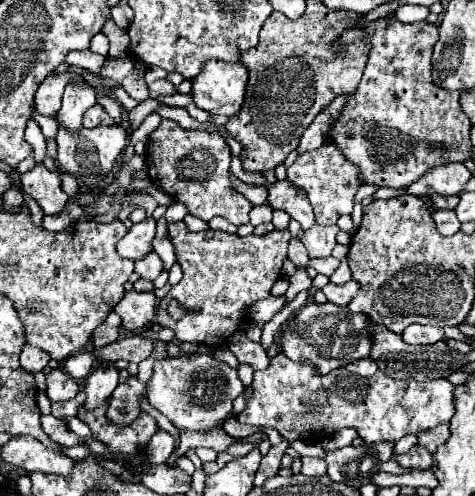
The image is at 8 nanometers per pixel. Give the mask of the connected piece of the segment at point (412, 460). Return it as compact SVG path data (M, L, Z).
M414 444L406 454L394 456L394 460L402 468L412 468L412 470L432 470L434 468L434 456L420 444Z

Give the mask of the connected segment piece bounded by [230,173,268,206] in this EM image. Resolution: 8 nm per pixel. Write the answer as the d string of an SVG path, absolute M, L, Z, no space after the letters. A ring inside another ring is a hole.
M230 173L230 179L234 184L234 187L238 192L244 194L244 196L254 205L260 206L268 204L268 190L264 186L248 185L240 181L232 173Z

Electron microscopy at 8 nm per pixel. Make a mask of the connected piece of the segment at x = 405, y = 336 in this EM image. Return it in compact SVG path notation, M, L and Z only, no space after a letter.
M410 324L402 332L402 340L406 344L436 344L444 336L442 328L434 326L422 326L422 324Z

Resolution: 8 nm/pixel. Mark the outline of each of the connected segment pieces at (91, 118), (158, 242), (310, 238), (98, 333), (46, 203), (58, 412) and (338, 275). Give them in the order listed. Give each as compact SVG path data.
M96 104L94 108L86 110L86 116L84 116L82 124L84 124L86 128L96 128L96 126L110 126L110 124L114 124L114 118L110 118L110 116L108 116L108 112L106 112L106 110L104 110L100 104Z
M164 218L158 220L158 232L156 232L156 238L154 238L152 246L154 246L154 250L158 252L158 256L162 258L164 270L170 270L172 264L176 262L176 254L174 254L172 242L170 242L170 238L168 238L168 232L166 232L166 220L164 220Z
M314 224L312 230L304 232L301 241L310 254L320 252L320 256L330 256L332 248L336 246L338 230L340 230L338 226L318 226L318 224Z
M110 312L108 318L94 330L92 334L92 344L94 348L102 348L110 342L116 342L118 340L118 330L120 330L120 316L116 312Z
M36 164L30 172L22 174L20 184L22 190L40 204L44 214L58 214L68 202L62 190L62 172L50 172L44 164Z
M78 392L76 398L66 400L66 402L52 402L52 416L56 416L56 418L76 416L76 410L82 402L84 402L84 392Z
M347 258L341 260L337 270L329 278L330 281L335 284L344 284L351 280L352 272L348 266Z

